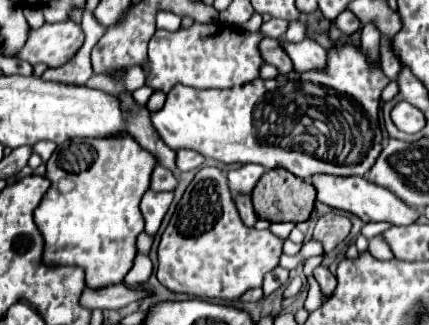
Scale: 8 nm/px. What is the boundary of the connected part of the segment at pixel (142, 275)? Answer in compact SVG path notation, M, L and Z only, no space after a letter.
M136 254L134 266L126 274L124 282L130 284L130 286L138 286L138 284L144 284L150 278L150 274L152 274L152 262L150 262L148 254Z

